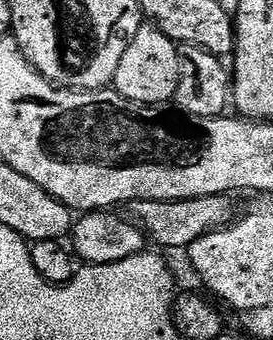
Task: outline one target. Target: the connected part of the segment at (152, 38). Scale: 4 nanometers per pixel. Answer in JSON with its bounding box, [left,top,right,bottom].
[113,24,180,106]

